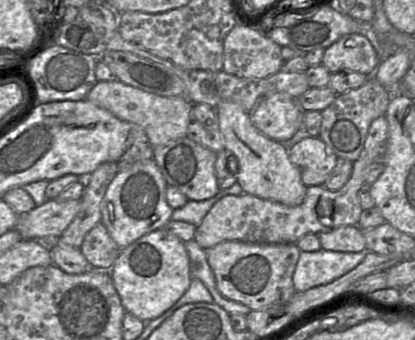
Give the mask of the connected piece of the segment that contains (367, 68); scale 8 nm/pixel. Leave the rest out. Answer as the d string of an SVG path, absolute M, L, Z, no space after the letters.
M362 34L342 36L325 49L322 65L330 73L359 72L373 76L381 60L370 41Z

